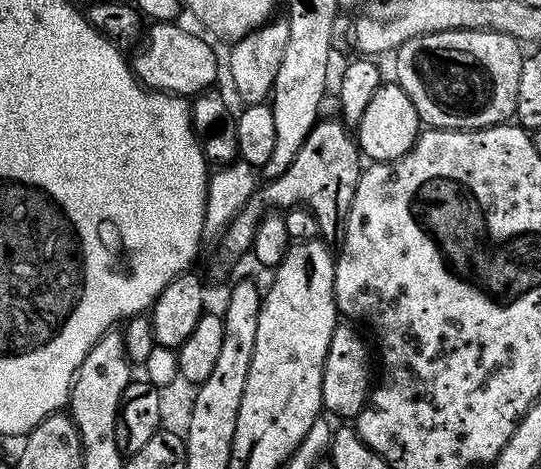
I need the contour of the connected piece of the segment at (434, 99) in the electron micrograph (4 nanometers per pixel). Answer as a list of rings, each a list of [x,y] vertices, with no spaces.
[[[488,30],[424,34],[400,45],[392,59],[393,79],[412,98],[423,125],[473,130],[505,124],[514,116],[524,48],[508,34]]]

